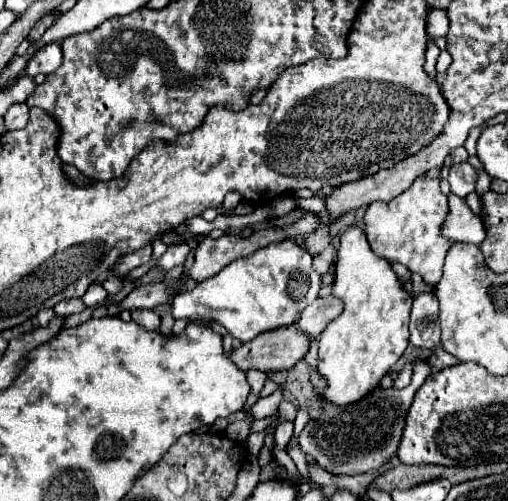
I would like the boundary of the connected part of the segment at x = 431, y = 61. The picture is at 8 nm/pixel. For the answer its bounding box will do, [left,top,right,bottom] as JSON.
[425,41,439,77]

